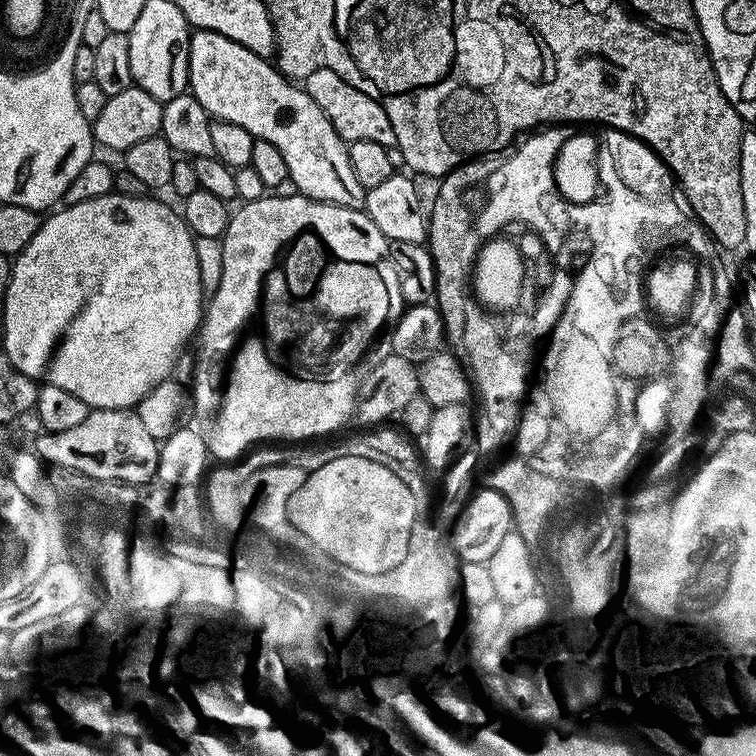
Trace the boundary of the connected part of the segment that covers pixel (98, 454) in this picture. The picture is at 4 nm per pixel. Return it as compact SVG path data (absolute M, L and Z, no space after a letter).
M97 408L89 411L88 416L82 422L78 422L78 426L70 426L70 430L62 430L61 432L49 432L47 430L41 431L41 436L37 438L33 444L30 444L30 448L33 452L40 457L45 465L57 464L60 470L70 470L74 472L80 472L83 475L89 475L90 478L100 479L114 479L122 483L130 484L147 484L157 479L156 471L158 470L158 464L160 462L160 447L161 441L146 428L146 422L140 417L139 411L129 410L126 408Z

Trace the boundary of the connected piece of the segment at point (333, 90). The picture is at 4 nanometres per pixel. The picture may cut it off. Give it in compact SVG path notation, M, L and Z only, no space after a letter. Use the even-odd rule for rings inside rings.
M314 70L314 74L303 77L302 87L310 98L314 98L314 106L326 114L330 126L345 142L378 142L378 146L392 150L396 148L394 126L390 126L390 118L386 110L370 94L362 94L362 90L354 90L346 78L334 74L334 70Z

